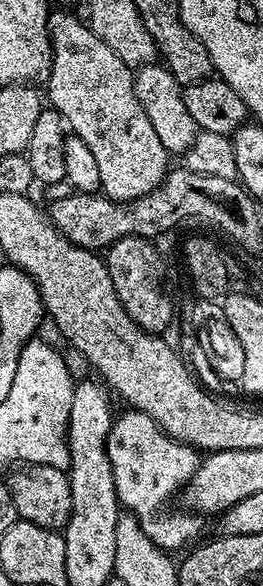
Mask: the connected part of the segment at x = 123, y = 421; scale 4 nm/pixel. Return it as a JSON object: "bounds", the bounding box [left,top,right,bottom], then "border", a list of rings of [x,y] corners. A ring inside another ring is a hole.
{"bounds":[106,409,202,552],"border":[[[126,409],[119,419],[117,416],[110,424],[106,452],[112,465],[119,504],[129,514],[137,517],[144,533],[148,533],[150,540],[161,551],[181,552],[189,539],[199,538],[197,535],[202,531],[202,519],[197,514],[185,515],[182,511],[166,511],[170,498],[185,488],[198,469],[200,455],[195,448],[164,434],[154,424],[152,417],[148,417],[143,411]]]}

